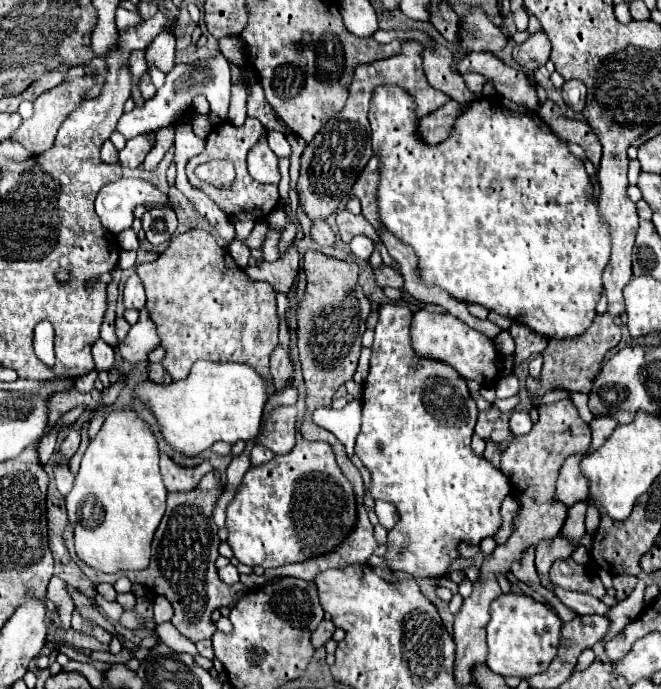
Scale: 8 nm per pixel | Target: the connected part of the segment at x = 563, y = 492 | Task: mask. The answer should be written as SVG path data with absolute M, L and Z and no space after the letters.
M580 454L570 456L560 470L556 496L560 496L560 500L566 506L572 506L588 496L588 480L580 472L580 460L582 460Z

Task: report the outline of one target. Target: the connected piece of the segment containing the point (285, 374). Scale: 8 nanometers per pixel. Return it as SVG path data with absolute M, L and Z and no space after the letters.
M278 344L278 348L276 348L276 350L272 352L272 356L270 356L270 374L272 374L274 384L276 384L278 390L286 384L286 380L290 378L290 372L292 372L292 366L290 366L290 362L288 362L288 354L286 354L286 350Z

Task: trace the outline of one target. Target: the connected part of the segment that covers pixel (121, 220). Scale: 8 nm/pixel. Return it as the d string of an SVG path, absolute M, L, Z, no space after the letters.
M120 178L106 184L96 196L96 214L104 228L118 234L132 226L134 208L146 204L162 204L166 196L146 178Z

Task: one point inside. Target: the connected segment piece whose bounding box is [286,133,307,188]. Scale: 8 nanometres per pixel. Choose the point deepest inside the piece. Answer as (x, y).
(297, 144)

